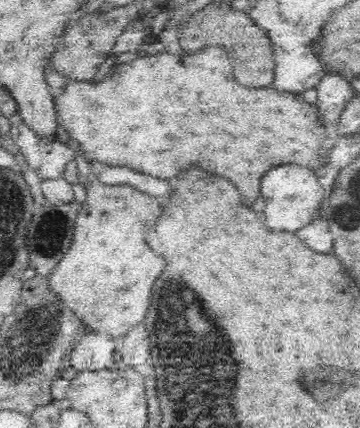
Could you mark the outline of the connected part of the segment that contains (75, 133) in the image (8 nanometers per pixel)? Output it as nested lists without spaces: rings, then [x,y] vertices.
[[[212,45],[212,46],[210,46],[210,47],[206,47],[206,48],[205,48],[205,49],[202,49],[202,51],[200,51],[200,53],[194,53],[194,55],[184,55],[184,57],[176,57],[176,55],[168,55],[168,52],[167,52],[167,51],[165,51],[165,52],[163,52],[163,53],[162,53],[162,55],[151,55],[151,56],[140,56],[140,57],[138,57],[138,58],[136,58],[136,59],[135,59],[135,60],[132,60],[132,61],[131,61],[131,62],[126,62],[126,63],[125,63],[125,64],[122,64],[122,65],[121,65],[121,66],[120,66],[120,67],[118,67],[118,73],[116,73],[116,75],[112,75],[112,77],[106,77],[106,79],[103,79],[103,80],[102,80],[102,83],[98,83],[98,85],[96,85],[96,84],[93,84],[93,83],[91,83],[91,82],[88,82],[88,81],[73,81],[73,80],[70,80],[70,84],[68,84],[68,85],[67,85],[67,86],[65,86],[65,87],[64,87],[64,89],[63,89],[63,94],[61,94],[61,95],[59,95],[59,96],[58,96],[58,97],[56,97],[56,98],[55,98],[55,102],[56,102],[56,107],[57,107],[57,111],[58,111],[58,114],[59,114],[59,124],[60,124],[60,125],[62,125],[62,127],[64,127],[64,129],[66,129],[66,130],[67,130],[67,131],[68,131],[68,133],[69,133],[69,135],[70,135],[70,138],[71,138],[71,140],[75,140],[75,141],[77,141],[77,142],[78,142],[78,143],[79,143],[79,144],[80,144],[80,147],[81,147],[81,150],[82,150],[82,152],[84,152],[84,153],[85,153],[85,157],[89,157],[89,159],[92,159],[92,160],[94,160],[94,161],[96,161],[96,162],[97,162],[97,165],[98,165],[98,164],[101,164],[101,165],[104,165],[104,164],[106,164],[106,163],[115,163],[115,164],[116,164],[116,165],[126,165],[126,167],[132,167],[132,169],[136,169],[136,171],[142,171],[142,173],[150,173],[150,175],[154,175],[154,177],[168,177],[168,179],[170,179],[170,177],[174,177],[174,175],[175,175],[175,178],[176,178],[176,177],[178,177],[178,175],[182,175],[182,172],[184,172],[184,171],[186,171],[186,169],[187,169],[187,165],[188,165],[188,164],[194,164],[194,165],[198,165],[198,167],[202,167],[202,169],[208,169],[208,171],[210,171],[210,173],[220,173],[220,175],[226,175],[226,177],[228,177],[228,179],[232,179],[232,183],[234,183],[234,185],[236,185],[236,187],[238,187],[238,189],[240,189],[240,193],[242,193],[242,197],[246,197],[246,199],[248,199],[248,205],[252,205],[252,203],[254,203],[254,201],[256,201],[256,199],[258,199],[258,197],[260,197],[260,193],[262,193],[262,191],[260,191],[260,183],[262,183],[262,179],[264,179],[264,175],[266,175],[266,171],[270,171],[270,169],[274,169],[274,167],[280,167],[280,165],[286,165],[286,163],[294,163],[294,165],[298,165],[298,167],[306,167],[306,169],[312,169],[312,171],[313,171],[313,172],[314,172],[314,173],[315,173],[315,172],[317,172],[317,171],[318,171],[318,170],[321,170],[321,169],[322,169],[322,168],[325,168],[325,167],[326,167],[326,166],[327,166],[327,165],[328,165],[328,164],[329,164],[329,161],[330,161],[330,160],[331,160],[331,153],[330,153],[330,154],[329,154],[329,159],[328,159],[328,163],[327,163],[327,164],[326,164],[326,161],[322,161],[322,151],[324,151],[324,142],[325,142],[325,141],[326,141],[326,139],[328,139],[328,137],[326,137],[326,135],[328,135],[328,131],[326,131],[326,123],[324,123],[324,122],[323,122],[323,117],[321,117],[321,111],[320,111],[320,110],[319,110],[319,107],[318,107],[318,102],[314,102],[314,103],[308,103],[308,101],[306,101],[306,99],[304,99],[304,97],[303,97],[303,96],[302,96],[302,95],[301,95],[301,94],[300,94],[300,93],[296,93],[296,92],[295,92],[295,91],[286,91],[286,93],[280,93],[280,91],[278,91],[278,89],[274,89],[274,87],[266,87],[266,89],[250,89],[250,87],[244,87],[244,85],[240,85],[240,83],[238,83],[238,81],[236,81],[236,79],[234,79],[234,75],[232,75],[232,69],[230,69],[230,61],[228,61],[228,57],[229,57],[229,55],[228,55],[228,52],[227,52],[227,51],[226,51],[226,50],[225,50],[225,49],[224,49],[224,48],[222,48],[222,47],[221,47],[221,46],[218,46],[218,45]]]

